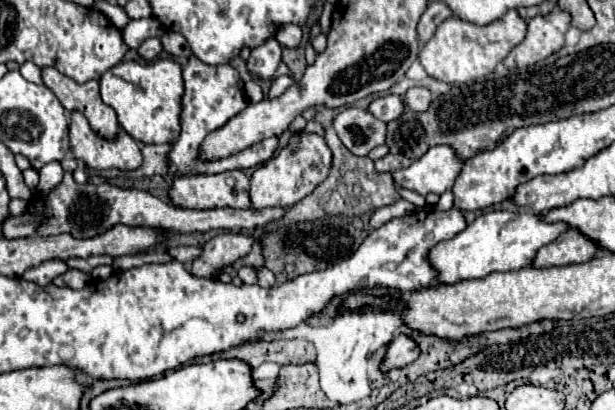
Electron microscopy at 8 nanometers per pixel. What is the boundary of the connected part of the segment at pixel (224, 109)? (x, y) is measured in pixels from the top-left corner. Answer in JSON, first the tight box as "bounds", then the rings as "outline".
{"bounds":[168,56,278,174],"outline":[[[192,56],[188,60],[188,64],[182,70],[184,74],[184,110],[180,114],[182,118],[182,132],[180,138],[174,142],[172,152],[168,154],[168,162],[174,164],[178,168],[178,174],[218,174],[218,172],[226,172],[226,170],[244,170],[244,168],[254,168],[258,164],[264,164],[266,160],[270,160],[270,156],[274,156],[274,152],[278,150],[278,138],[270,138],[270,140],[262,140],[250,148],[246,148],[240,154],[234,154],[230,158],[224,160],[216,160],[216,162],[204,162],[198,160],[198,148],[202,144],[202,140],[206,138],[206,134],[210,134],[212,130],[224,126],[232,116],[236,116],[242,108],[246,108],[246,98],[242,96],[242,82],[238,72],[228,66],[208,66],[202,64],[202,60],[198,60],[196,56]]]}

